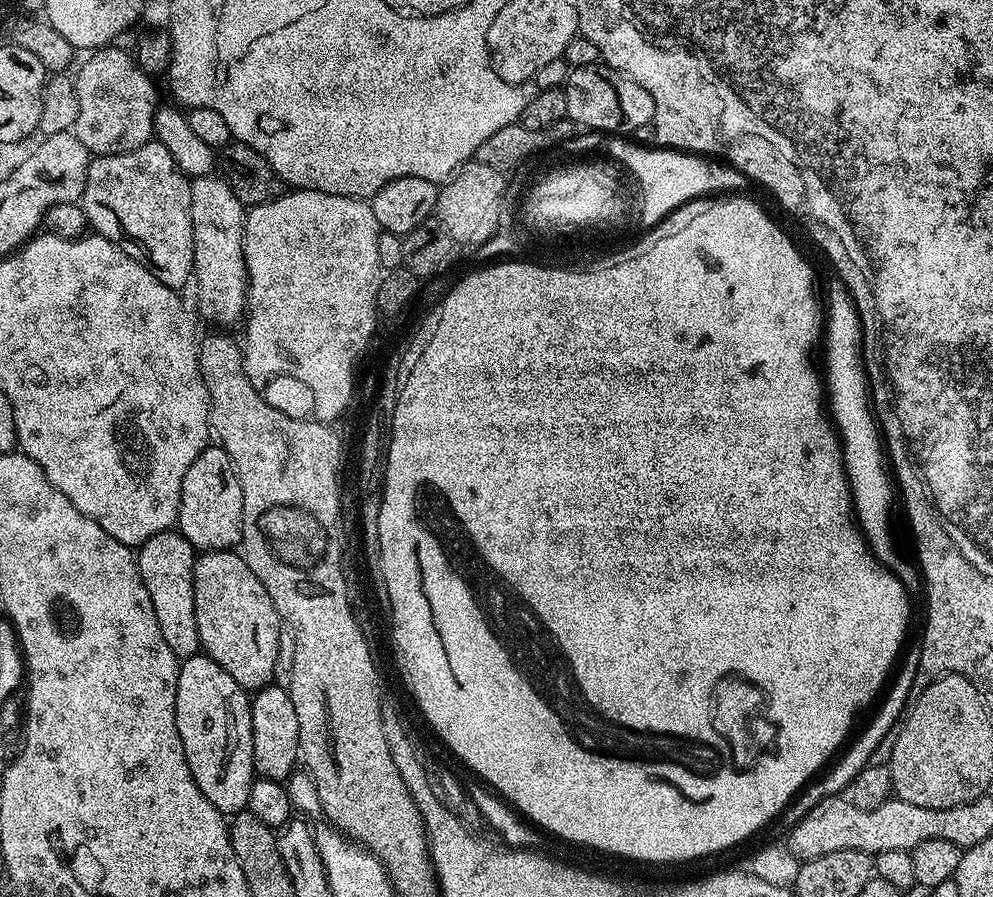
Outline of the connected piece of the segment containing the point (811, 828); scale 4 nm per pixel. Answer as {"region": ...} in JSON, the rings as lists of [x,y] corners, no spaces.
{"region":[[[843,795],[828,796],[821,804],[815,804],[807,814],[799,817],[801,820],[792,828],[792,837],[786,840],[787,847],[792,849],[795,856],[799,856],[801,861],[813,860],[826,854],[834,854],[838,850],[858,850],[875,854],[886,850],[911,851],[921,845],[922,842],[932,840],[942,840],[954,842],[961,849],[968,849],[972,842],[972,805],[963,803],[952,808],[934,809],[922,808],[899,798],[890,798],[882,802],[882,806],[873,808],[859,808],[854,806]]]}

